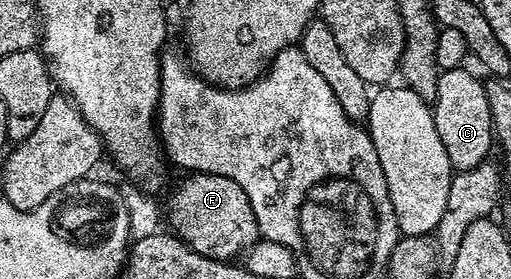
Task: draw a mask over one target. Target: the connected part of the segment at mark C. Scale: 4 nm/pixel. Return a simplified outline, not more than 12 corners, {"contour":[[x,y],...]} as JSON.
{"contour":[[467,67],[443,70],[432,108],[456,172],[489,159],[490,102]]}

